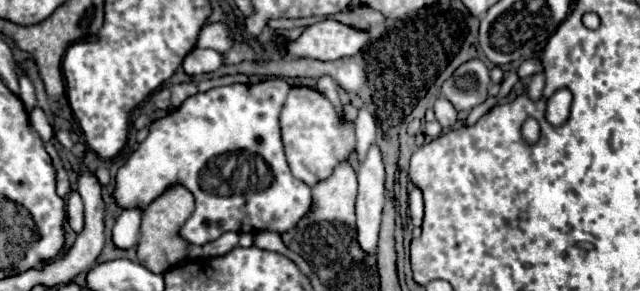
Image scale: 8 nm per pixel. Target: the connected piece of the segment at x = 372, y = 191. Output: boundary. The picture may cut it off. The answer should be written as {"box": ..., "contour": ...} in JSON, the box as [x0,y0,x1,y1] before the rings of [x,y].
{"box":[356,144,384,252],"contour":[[[372,144],[366,158],[358,166],[358,200],[356,224],[358,242],[364,252],[374,252],[378,244],[380,216],[384,206],[384,162],[378,144]]]}

